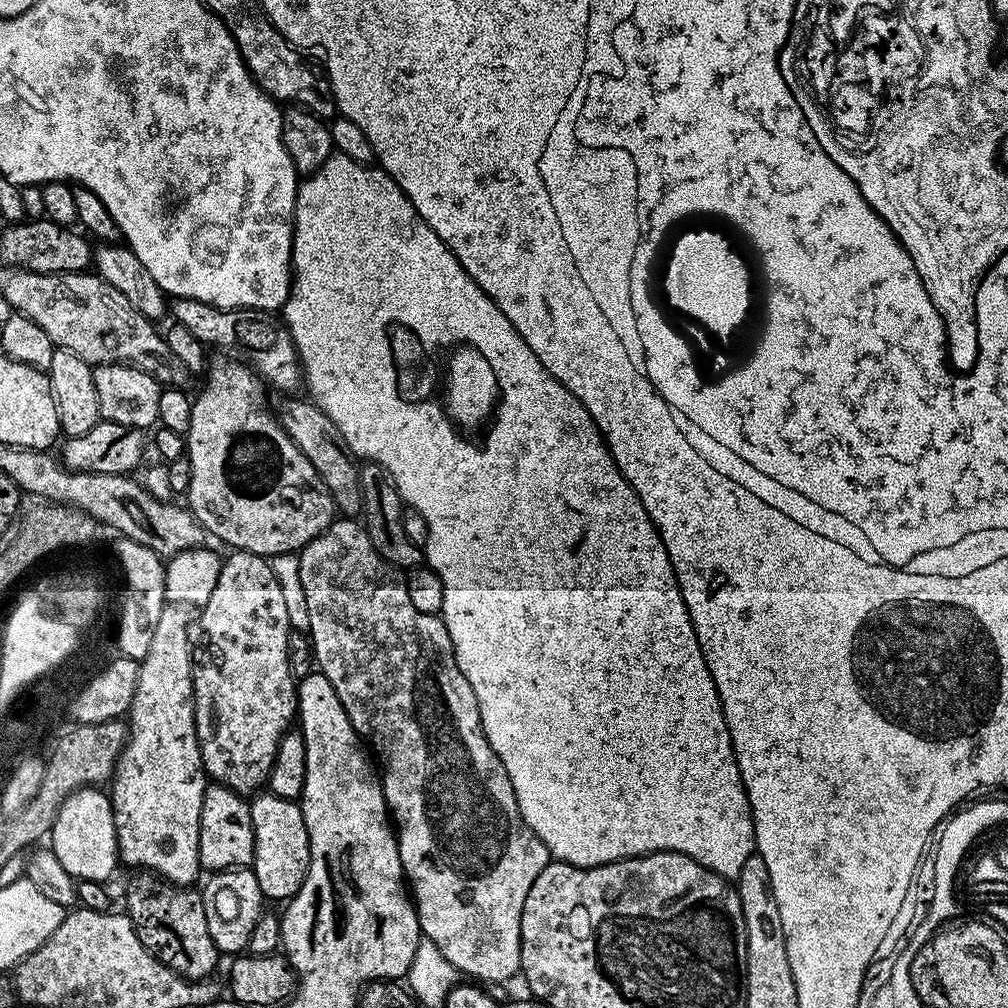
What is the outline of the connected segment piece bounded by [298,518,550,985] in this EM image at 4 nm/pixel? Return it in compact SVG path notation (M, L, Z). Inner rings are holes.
M359 519L333 520L329 528L318 534L318 538L314 538L305 548L301 548L298 555L300 557L298 574L302 577L302 590L306 593L306 610L310 614L307 635L312 642L314 664L321 674L330 678L330 686L334 686L334 694L338 694L357 736L367 741L370 748L372 743L371 751L374 756L376 751L375 759L378 761L384 785L384 800L388 804L390 820L394 825L398 854L404 867L404 879L416 906L416 917L420 923L423 939L434 942L434 946L442 950L446 962L450 962L450 966L454 966L457 973L464 975L465 972L468 975L465 977L473 981L483 982L485 985L500 984L503 980L510 979L512 975L515 977L520 971L522 906L526 906L526 894L530 894L533 876L542 874L542 870L550 862L550 857L542 838L533 836L530 826L526 826L522 805L514 796L514 786L510 786L510 774L506 774L506 766L502 766L482 730L478 714L478 698L474 698L474 690L470 690L466 674L458 670L458 662L454 658L454 646L450 642L450 634L443 619L440 616L422 614L422 610L417 610L411 604L410 594L406 591L404 572L388 564L380 557L378 550L374 550L374 542L370 542Z

